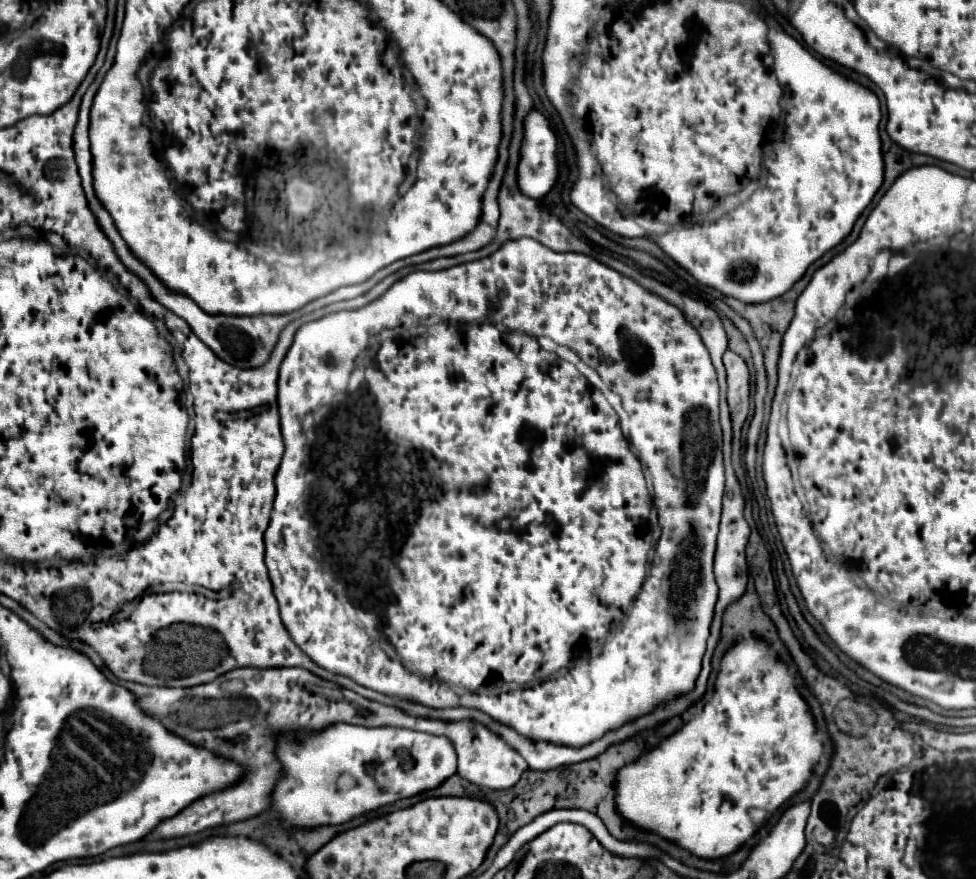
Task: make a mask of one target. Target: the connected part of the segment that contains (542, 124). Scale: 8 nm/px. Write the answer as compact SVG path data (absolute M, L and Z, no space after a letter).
M531 110L523 120L523 142L521 142L521 150L519 150L521 156L517 164L519 192L525 192L525 196L531 196L531 198L541 198L553 188L557 180L555 148L557 148L557 138L549 128L549 122L545 120L543 114L539 114L537 110Z

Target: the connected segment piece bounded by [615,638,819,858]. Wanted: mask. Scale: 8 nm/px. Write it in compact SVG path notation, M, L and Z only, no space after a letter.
M741 640L737 642L733 648L729 648L729 652L725 652L723 660L721 660L721 672L715 680L715 692L713 696L709 698L709 702L705 704L703 712L693 718L685 728L681 728L677 734L673 734L671 738L667 738L659 748L651 750L649 754L641 756L635 764L623 768L617 776L617 810L623 818L627 818L629 822L633 822L635 826L639 828L645 828L645 830L651 830L651 832L657 832L659 836L671 840L671 842L677 842L681 848L693 852L695 856L701 856L701 858L723 858L723 856L729 856L731 852L735 852L747 838L751 838L757 830L757 824L749 818L747 810L749 808L763 808L763 810L777 810L781 804L785 804L795 792L799 792L813 768L817 766L817 758L819 758L819 744L815 740L815 724L813 724L813 716L805 704L805 700L799 696L797 688L795 688L795 682L793 682L793 676L791 672L787 670L787 666L777 658L775 652L771 652L771 648L767 648L767 642L763 640Z

